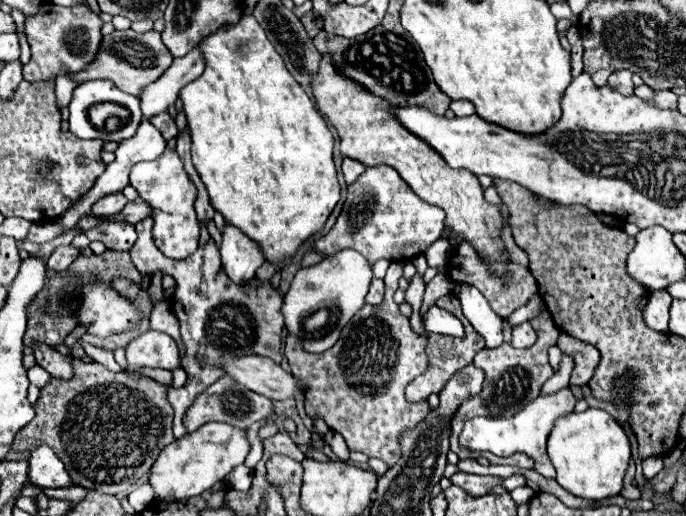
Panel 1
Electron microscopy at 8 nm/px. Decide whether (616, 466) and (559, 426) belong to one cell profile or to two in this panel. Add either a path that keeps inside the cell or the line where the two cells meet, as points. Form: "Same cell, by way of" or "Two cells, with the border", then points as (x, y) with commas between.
Same cell, by way of (600, 463), (562, 446)

